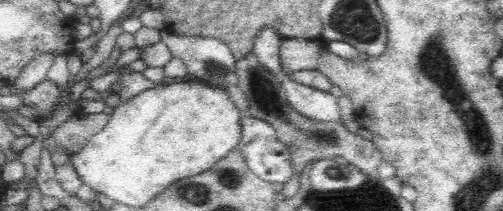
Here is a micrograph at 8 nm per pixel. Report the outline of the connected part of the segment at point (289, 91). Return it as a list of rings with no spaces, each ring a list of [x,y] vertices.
[[[290,76],[282,81],[282,87],[289,105],[308,119],[323,122],[341,120],[338,99],[333,94],[299,84]]]

